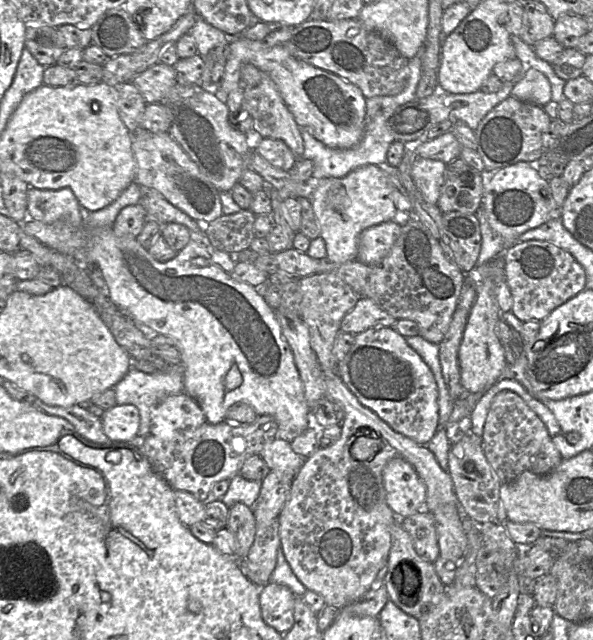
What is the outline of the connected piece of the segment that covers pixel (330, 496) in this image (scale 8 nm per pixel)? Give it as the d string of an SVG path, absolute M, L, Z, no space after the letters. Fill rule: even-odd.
M323 371L323 374L326 396L340 403L344 409L344 418L340 424L341 435L333 444L319 447L312 455L305 458L301 469L292 481L288 499L279 513L279 536L283 554L298 580L307 590L321 595L326 605L341 609L363 596L376 581L379 571L386 569L391 548L391 525L397 518L387 504L382 478L383 469L391 459L396 457L405 459L422 478L427 489L428 512L432 513L443 504L455 504L462 522L464 509L454 492L450 475L442 469L427 445L418 444L395 432L373 411L361 405L338 373ZM359 436L378 439L375 454L363 461L357 460L351 454L352 445Z

